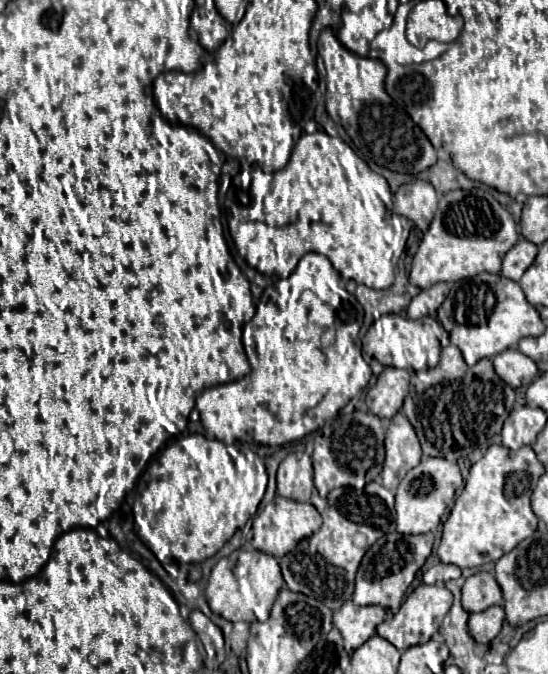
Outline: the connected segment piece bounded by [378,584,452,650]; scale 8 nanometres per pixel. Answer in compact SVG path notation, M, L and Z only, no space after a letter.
M420 584L406 598L406 602L398 610L398 614L394 618L390 618L390 620L384 620L378 626L378 636L386 638L398 650L406 650L406 648L416 646L416 644L426 644L434 636L434 632L438 632L438 628L442 626L442 620L450 612L450 606L452 606L452 592L450 590L446 590L444 586Z

